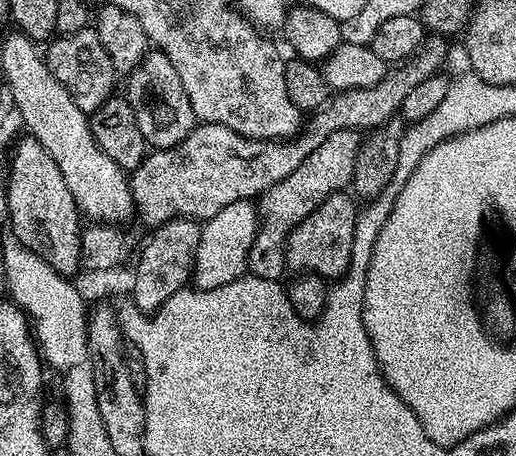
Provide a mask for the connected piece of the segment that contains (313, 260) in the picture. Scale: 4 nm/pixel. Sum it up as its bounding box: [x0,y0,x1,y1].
[286,192,359,280]

